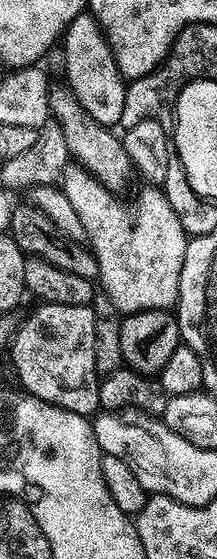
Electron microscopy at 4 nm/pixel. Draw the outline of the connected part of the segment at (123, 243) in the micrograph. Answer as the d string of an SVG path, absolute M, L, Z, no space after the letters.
M67 165L60 180L60 189L68 197L76 217L80 217L85 236L94 242L92 254L98 262L98 279L101 290L116 305L123 316L137 311L173 308L178 301L180 269L184 265L184 253L188 236L172 207L168 203L163 188L158 185L143 186L143 191L131 203L117 199L115 192L101 183L92 172L79 165Z

